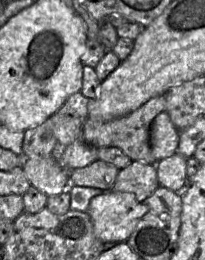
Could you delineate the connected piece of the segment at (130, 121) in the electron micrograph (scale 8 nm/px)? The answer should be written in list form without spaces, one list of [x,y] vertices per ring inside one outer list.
[[[165,95],[153,97],[133,112],[110,120],[98,121],[87,118],[82,127],[81,139],[95,148],[116,147],[121,149],[132,161],[156,165],[150,146],[150,129],[155,117],[166,112]]]

